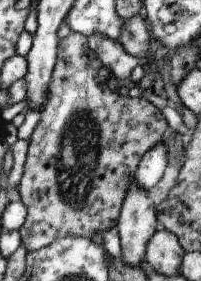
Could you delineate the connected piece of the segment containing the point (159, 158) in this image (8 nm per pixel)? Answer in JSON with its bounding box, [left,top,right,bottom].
[133,140,167,193]

